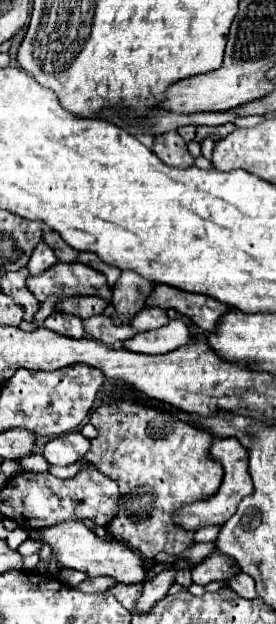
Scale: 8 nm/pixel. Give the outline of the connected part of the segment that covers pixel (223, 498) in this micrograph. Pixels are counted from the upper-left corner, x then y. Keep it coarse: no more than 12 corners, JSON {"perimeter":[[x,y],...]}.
{"perimeter":[[215,438],[209,454],[225,482],[209,504],[179,510],[187,530],[225,524],[253,492],[247,450],[239,440]]}

